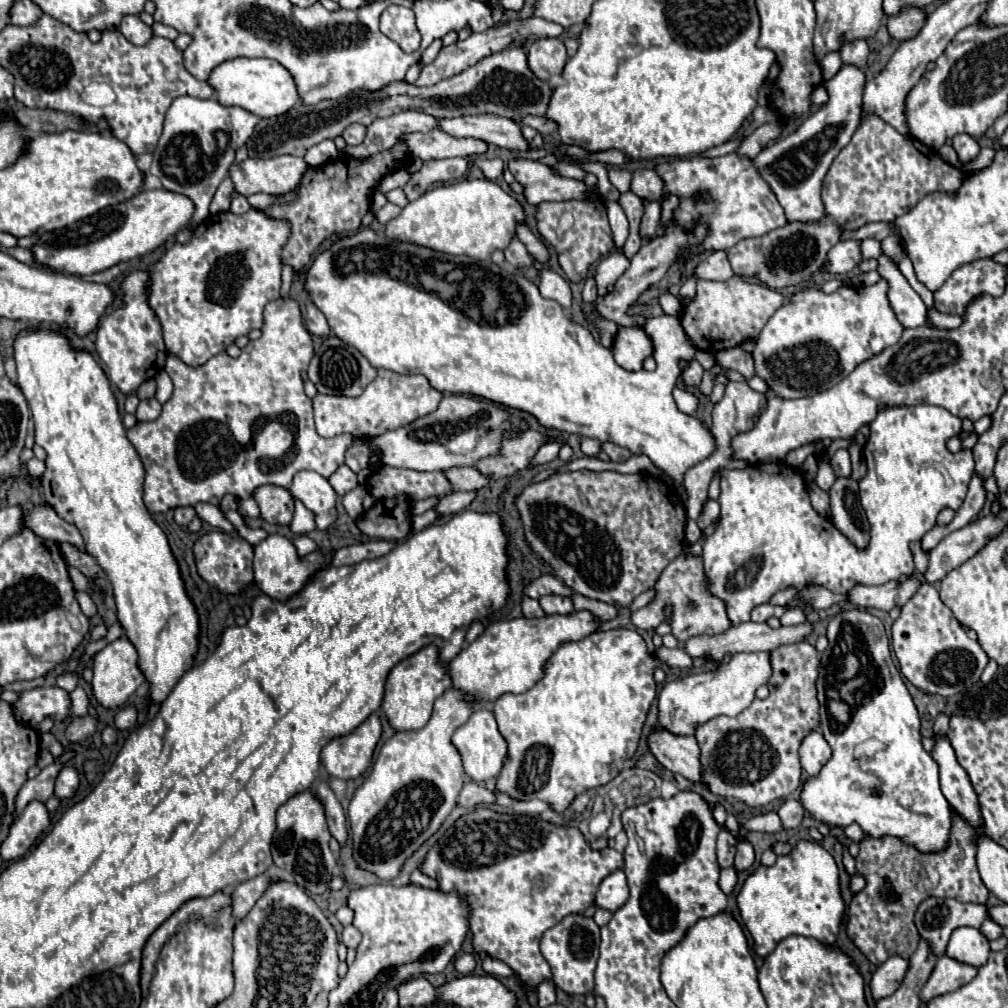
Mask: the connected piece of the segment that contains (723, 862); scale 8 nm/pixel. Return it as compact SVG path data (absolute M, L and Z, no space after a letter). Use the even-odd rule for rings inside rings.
M722 830L718 836L718 864L720 868L728 868L734 864L734 854L736 854L736 836L728 834L728 830Z

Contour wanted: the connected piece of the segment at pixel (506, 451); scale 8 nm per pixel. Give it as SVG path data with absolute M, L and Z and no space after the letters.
M528 430L518 438L512 440L504 440L502 444L502 452L494 458L484 458L478 462L478 470L484 474L492 474L496 480L504 478L504 476L512 476L518 470L524 470L530 462L530 458L534 456L534 452L538 450L538 446L542 446L544 442L548 442L548 438L536 430Z

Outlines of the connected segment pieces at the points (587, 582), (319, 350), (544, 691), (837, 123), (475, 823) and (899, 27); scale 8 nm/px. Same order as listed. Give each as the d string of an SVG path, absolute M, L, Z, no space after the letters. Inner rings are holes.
M614 470L554 472L542 482L532 482L516 496L524 536L530 548L550 564L554 574L574 592L608 604L628 606L638 594L650 590L660 572L684 548L686 508L670 482L650 474L620 474Z
M328 336L316 344L314 358L308 366L308 378L316 384L320 394L330 396L360 396L364 388L376 378L376 370L368 364L368 360L352 346L344 344L336 336Z
M616 628L594 632L580 642L562 644L546 664L546 676L528 692L502 694L494 702L494 716L508 742L508 760L498 776L498 790L516 800L544 800L562 812L578 794L608 784L638 748L642 728L656 698L654 670L658 660L648 652L636 630Z
M844 64L840 72L824 82L824 88L830 100L814 114L810 114L796 132L786 138L776 140L766 146L756 158L754 164L760 170L762 178L770 184L778 202L782 204L788 222L820 222L824 220L824 202L820 196L824 176L838 156L838 152L850 142L852 134L860 126L862 116L862 88L864 88L864 72L852 64Z
M478 806L474 812L460 816L454 822L454 828L448 828L442 834L424 856L420 872L434 878L442 892L458 892L464 896L468 904L472 946L476 952L486 952L490 958L506 962L522 982L538 986L542 980L550 978L550 966L538 948L542 934L556 926L564 916L582 914L592 906L602 878L622 868L622 864L624 858L614 848L592 850L578 828L556 826L530 816L498 814L490 808ZM466 886L474 886L476 892L466 894Z
M906 8L898 16L888 18L890 36L900 40L900 42L908 40L908 38L914 38L918 34L918 30L922 28L924 20L926 20L926 16L920 8Z

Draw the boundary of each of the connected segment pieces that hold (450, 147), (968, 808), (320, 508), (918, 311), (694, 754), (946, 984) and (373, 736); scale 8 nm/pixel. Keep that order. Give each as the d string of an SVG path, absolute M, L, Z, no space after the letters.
M430 130L426 134L422 132L410 132L400 136L400 142L406 144L408 152L412 156L426 160L436 158L454 158L454 156L472 156L486 152L486 142L476 138L452 138L442 130Z
M936 738L936 748L932 752L932 758L940 766L940 786L942 794L950 802L950 806L974 828L982 828L982 816L980 816L980 804L978 796L972 788L972 782L966 774L966 770L958 764L954 750L946 738Z
M312 470L298 472L292 480L290 494L316 514L316 528L326 530L336 520L336 492L326 478Z
M880 254L878 258L878 274L888 282L888 300L904 328L924 326L926 322L926 304L912 290L904 274L898 270L898 262L888 254Z
M654 728L648 746L664 768L694 784L702 784L704 768L700 764L700 748L694 736L674 736L666 730Z
M940 956L936 962L936 968L928 982L922 988L922 1004L926 1004L934 996L942 996L948 992L958 990L960 986L968 984L976 976L976 968L970 964L960 964L958 960L952 960L950 956Z
M370 714L354 732L330 740L322 750L322 764L330 776L354 780L362 776L374 756L374 748L382 734L380 714Z

